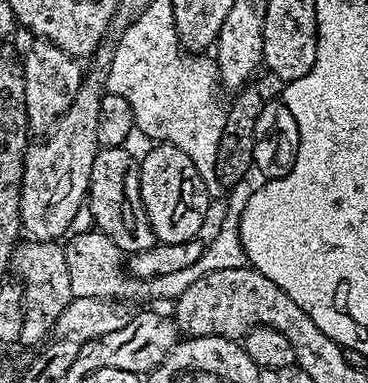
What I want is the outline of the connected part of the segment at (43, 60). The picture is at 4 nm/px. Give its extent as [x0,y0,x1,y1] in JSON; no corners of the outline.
[22,37,82,132]

